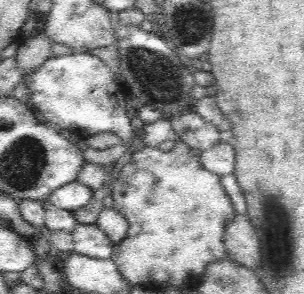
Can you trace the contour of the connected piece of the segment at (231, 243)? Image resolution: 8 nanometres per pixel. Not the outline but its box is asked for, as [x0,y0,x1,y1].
[223,215,261,270]

